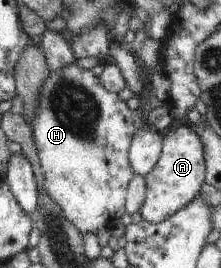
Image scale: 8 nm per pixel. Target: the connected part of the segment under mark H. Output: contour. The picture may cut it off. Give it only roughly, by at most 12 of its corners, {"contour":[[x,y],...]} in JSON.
{"contour":[[76,60],[30,120],[44,188],[82,234],[126,212],[132,110]]}

